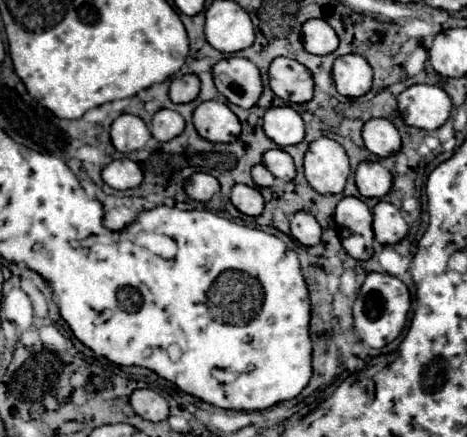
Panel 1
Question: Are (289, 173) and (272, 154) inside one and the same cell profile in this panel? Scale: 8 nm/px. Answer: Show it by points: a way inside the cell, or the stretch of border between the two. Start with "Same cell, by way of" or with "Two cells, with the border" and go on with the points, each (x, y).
Same cell, by way of (284, 161)

